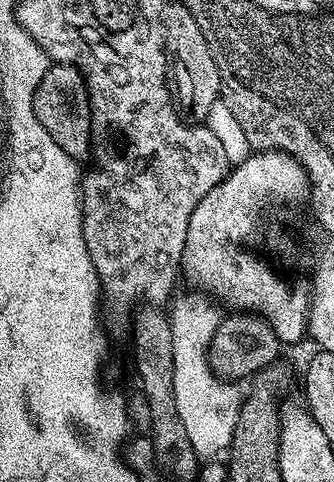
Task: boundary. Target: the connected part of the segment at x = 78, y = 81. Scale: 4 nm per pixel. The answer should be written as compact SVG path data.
M49 64L46 75L38 83L34 91L34 115L42 127L46 127L46 135L66 151L66 155L77 159L87 158L92 151L92 104L88 98L88 82L83 73L77 71L73 65Z

